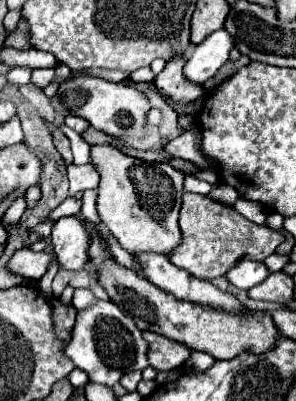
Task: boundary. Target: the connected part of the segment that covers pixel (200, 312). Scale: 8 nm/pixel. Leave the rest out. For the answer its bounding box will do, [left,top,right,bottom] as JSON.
[82,219,278,359]

